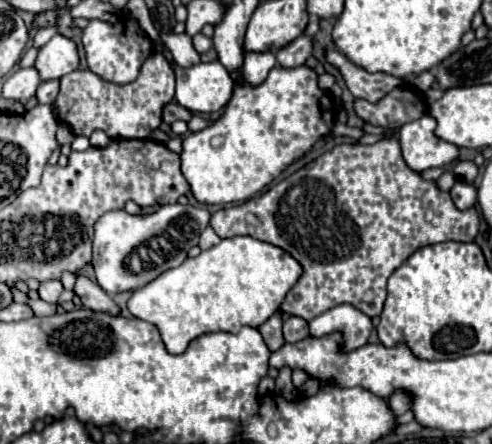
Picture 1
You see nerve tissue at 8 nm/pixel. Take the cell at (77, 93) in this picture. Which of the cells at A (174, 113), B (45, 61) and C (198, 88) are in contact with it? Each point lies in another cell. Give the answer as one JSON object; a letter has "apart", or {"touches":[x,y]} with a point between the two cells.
{"A":{"touches":[163,109]},"B":{"touches":[68,72]},"C":{"touches":[174,83]}}

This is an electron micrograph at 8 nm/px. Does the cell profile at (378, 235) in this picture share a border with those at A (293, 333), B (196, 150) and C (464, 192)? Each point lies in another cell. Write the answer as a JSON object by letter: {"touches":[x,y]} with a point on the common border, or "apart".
{"A":{"touches":[297,316]},"B":{"touches":[247,199]},"C":{"touches":[456,206]}}

